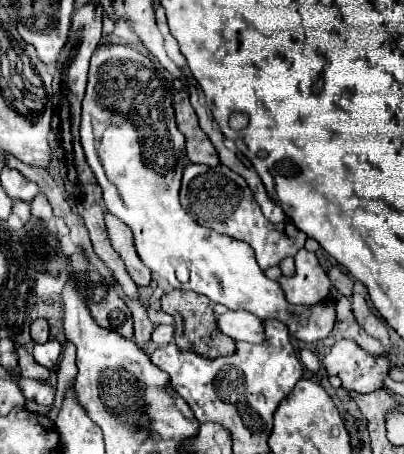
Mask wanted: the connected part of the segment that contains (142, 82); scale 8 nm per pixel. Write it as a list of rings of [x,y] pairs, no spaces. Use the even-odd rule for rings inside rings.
[[[101,44],[93,52],[89,70],[89,90],[85,90],[83,98],[81,146],[103,190],[105,210],[131,228],[137,254],[153,274],[159,274],[177,290],[193,290],[197,294],[207,296],[215,304],[225,304],[229,310],[247,310],[261,320],[279,320],[287,324],[289,334],[301,342],[313,344],[325,340],[331,334],[335,326],[335,304],[317,304],[309,310],[309,318],[303,320],[301,314],[295,314],[291,310],[291,304],[285,300],[281,286],[275,280],[269,280],[265,272],[259,268],[255,252],[249,244],[201,228],[199,224],[195,224],[193,218],[189,218],[183,212],[179,204],[179,186],[185,168],[185,140],[175,126],[171,76],[161,66],[155,66],[149,56],[117,44]],[[181,266],[185,266],[189,272],[185,282],[181,282],[177,276]]]

